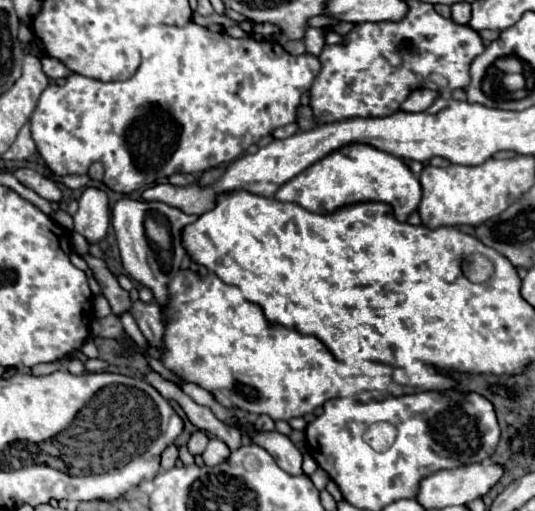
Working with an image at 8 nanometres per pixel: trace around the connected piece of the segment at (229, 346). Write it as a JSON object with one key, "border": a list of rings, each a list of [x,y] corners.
{"border":[[[181,270],[169,282],[169,296],[171,302],[163,310],[163,342],[167,352],[159,354],[155,348],[149,348],[149,352],[185,380],[197,382],[199,386],[209,390],[225,408],[239,408],[247,414],[269,414],[273,420],[291,420],[295,416],[305,416],[313,412],[317,406],[323,406],[323,402],[331,398],[347,396],[357,402],[373,402],[385,400],[389,396],[405,396],[427,390],[449,390],[457,386],[457,380],[453,376],[443,374],[429,364],[393,368],[383,362],[339,362],[315,336],[305,336],[295,328],[267,326],[261,308],[251,302],[239,304],[239,300],[245,300],[241,290],[225,284],[215,274],[207,274],[205,278],[201,278],[191,270]]]}

